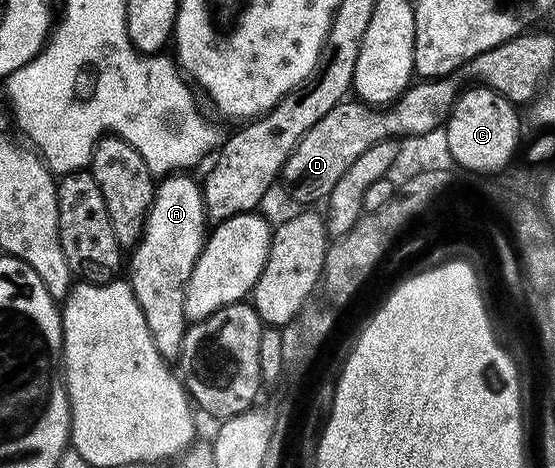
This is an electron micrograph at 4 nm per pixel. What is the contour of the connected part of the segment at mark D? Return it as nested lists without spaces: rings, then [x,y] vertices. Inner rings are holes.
[[[449,76],[413,81],[395,102],[381,110],[359,100],[339,102],[334,108],[330,108],[330,112],[326,112],[326,116],[322,116],[322,120],[318,120],[318,124],[314,124],[314,128],[310,128],[306,132],[306,136],[302,136],[302,140],[298,140],[294,152],[290,152],[290,156],[284,165],[282,171],[283,185],[291,191],[293,197],[300,204],[316,204],[312,202],[318,201],[319,198],[320,201],[327,199],[331,189],[338,183],[338,180],[341,180],[342,174],[350,168],[358,156],[362,155],[362,152],[370,148],[375,142],[380,142],[383,138],[422,134],[443,127],[452,114],[456,97],[460,95],[462,89],[462,83],[458,79],[459,77]]]

